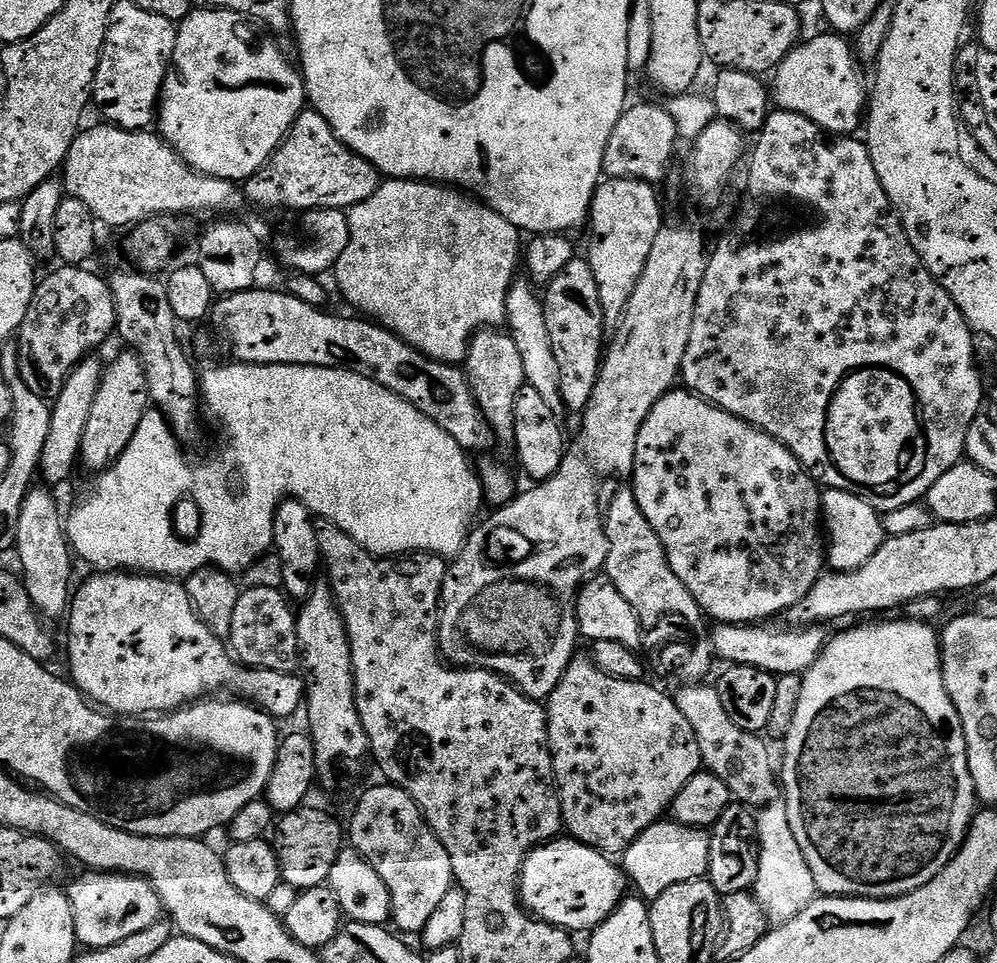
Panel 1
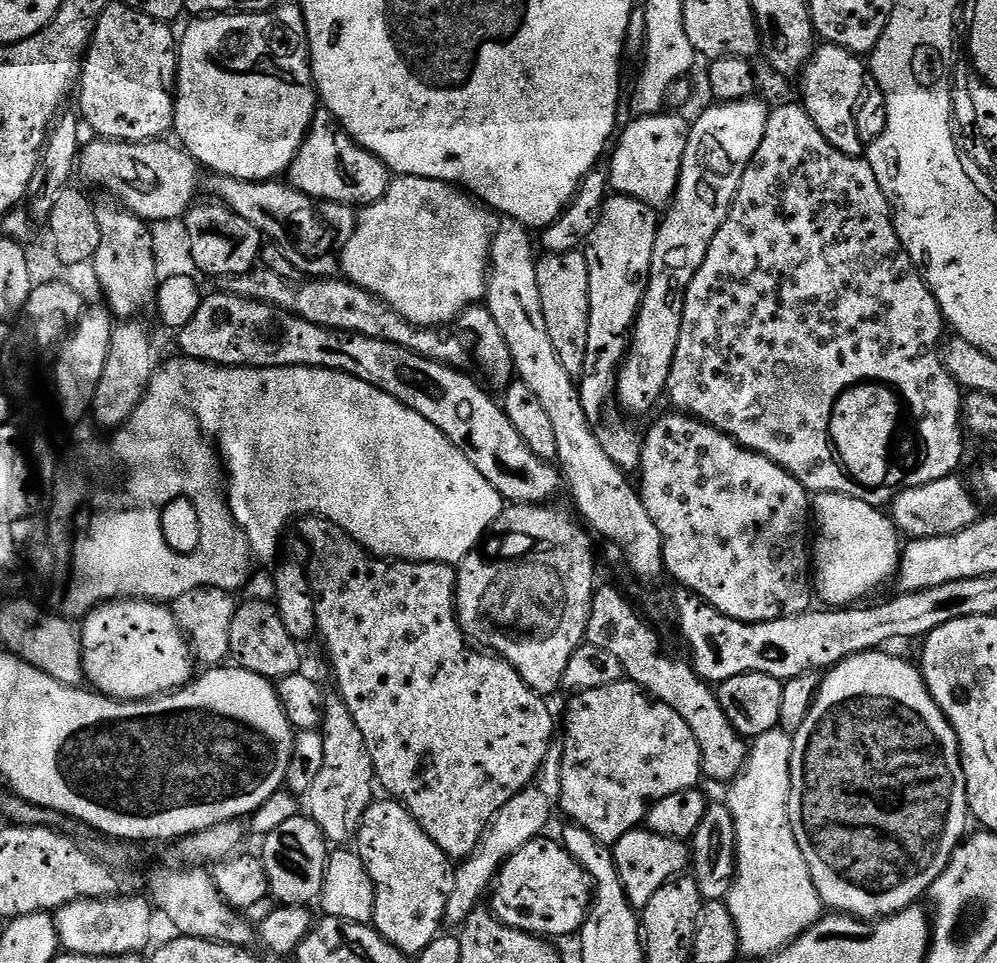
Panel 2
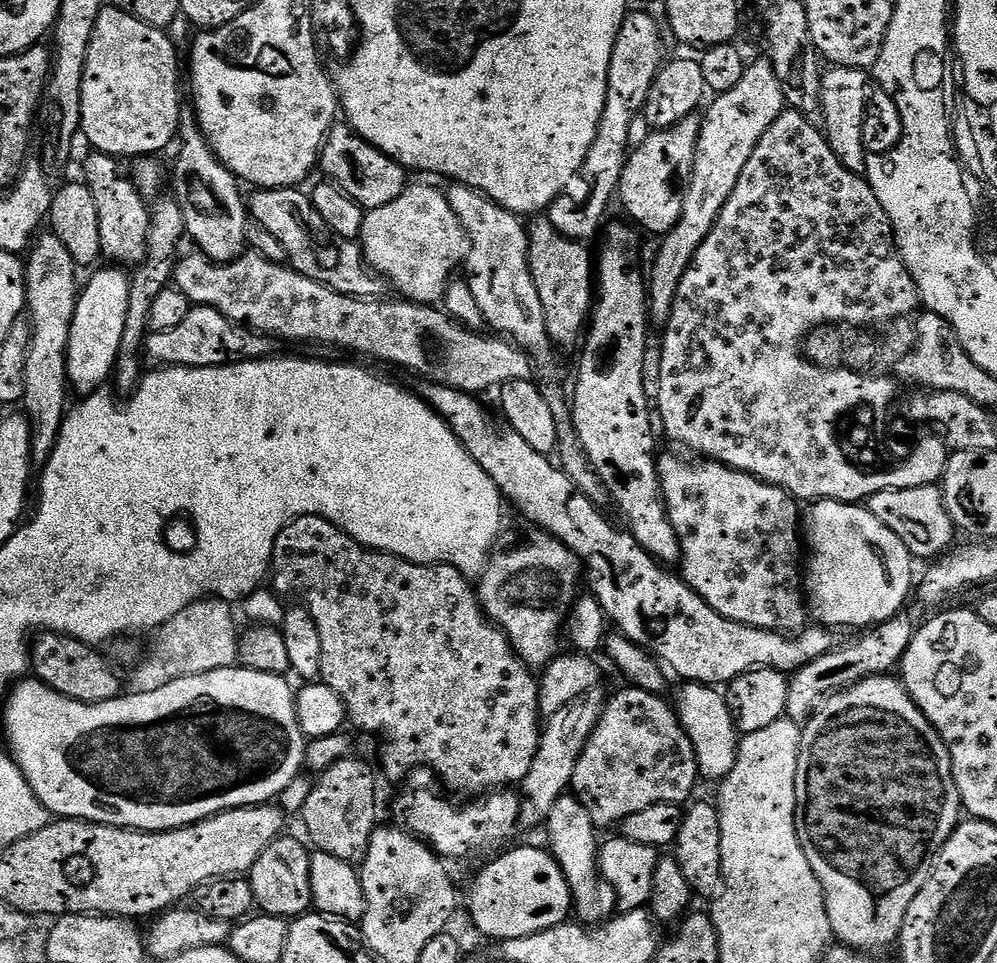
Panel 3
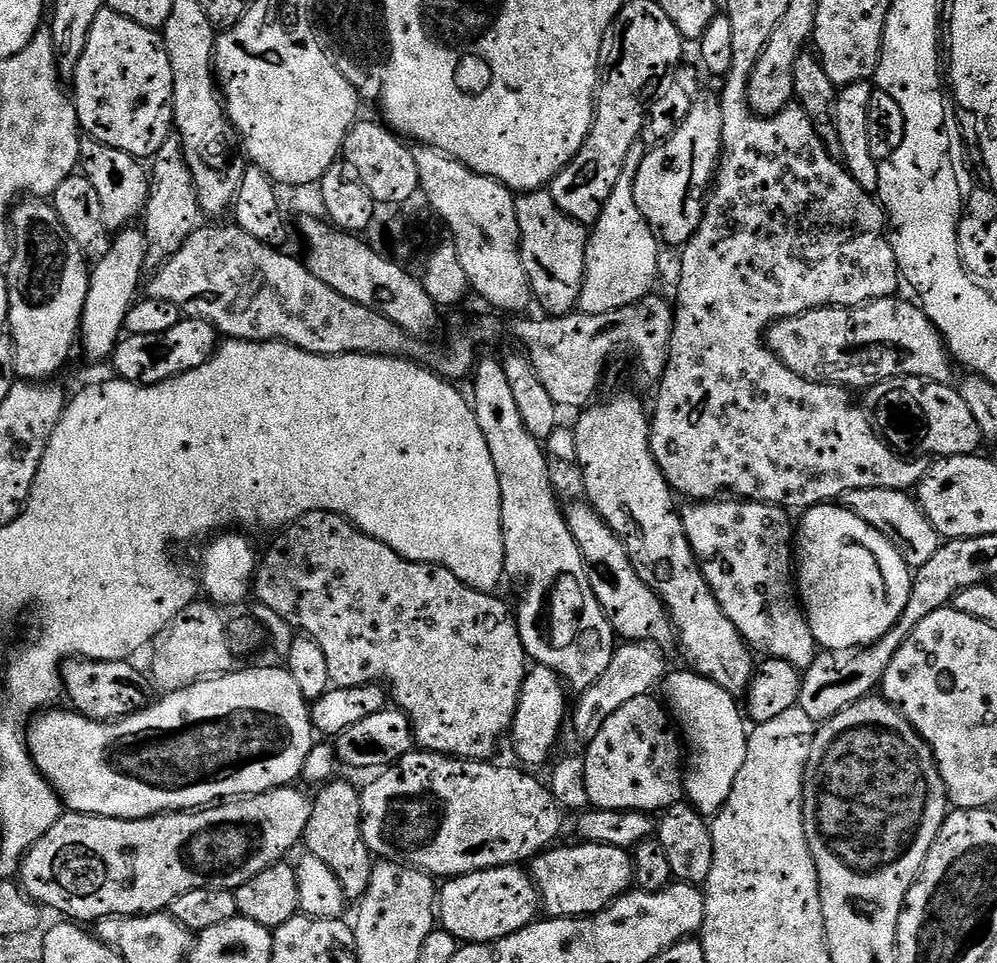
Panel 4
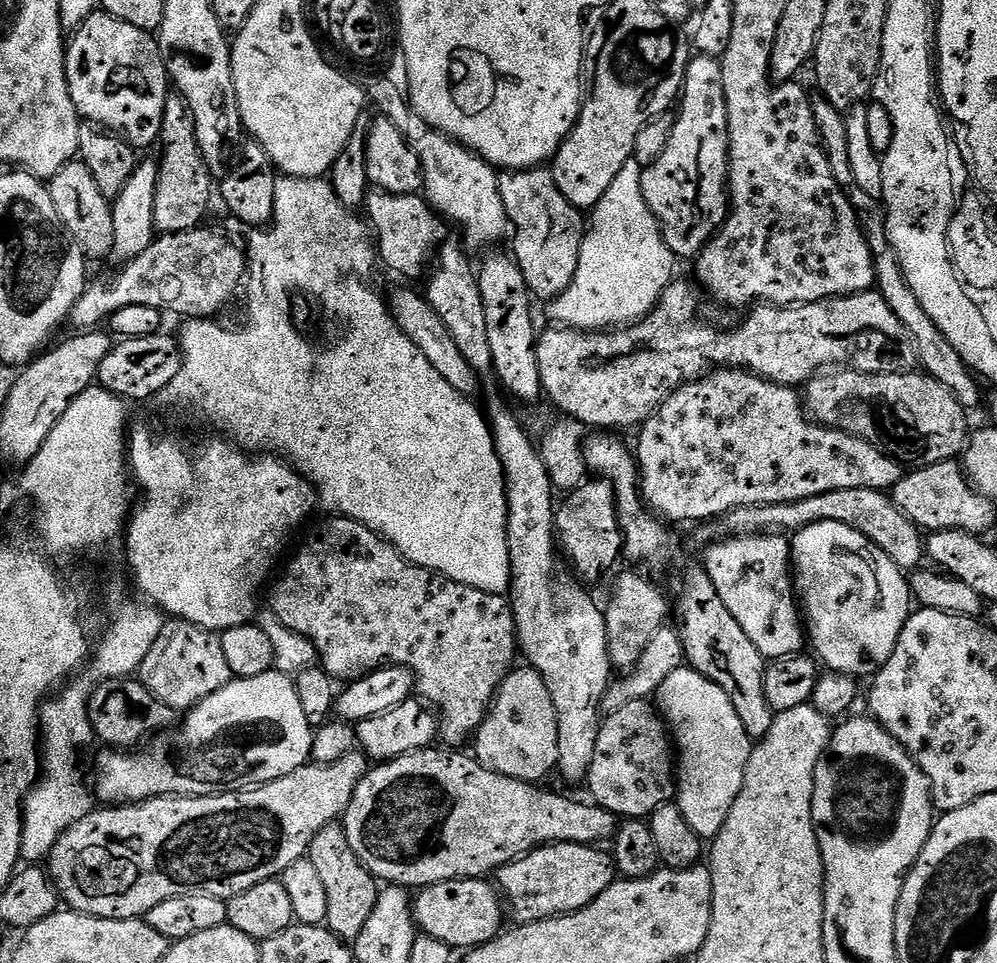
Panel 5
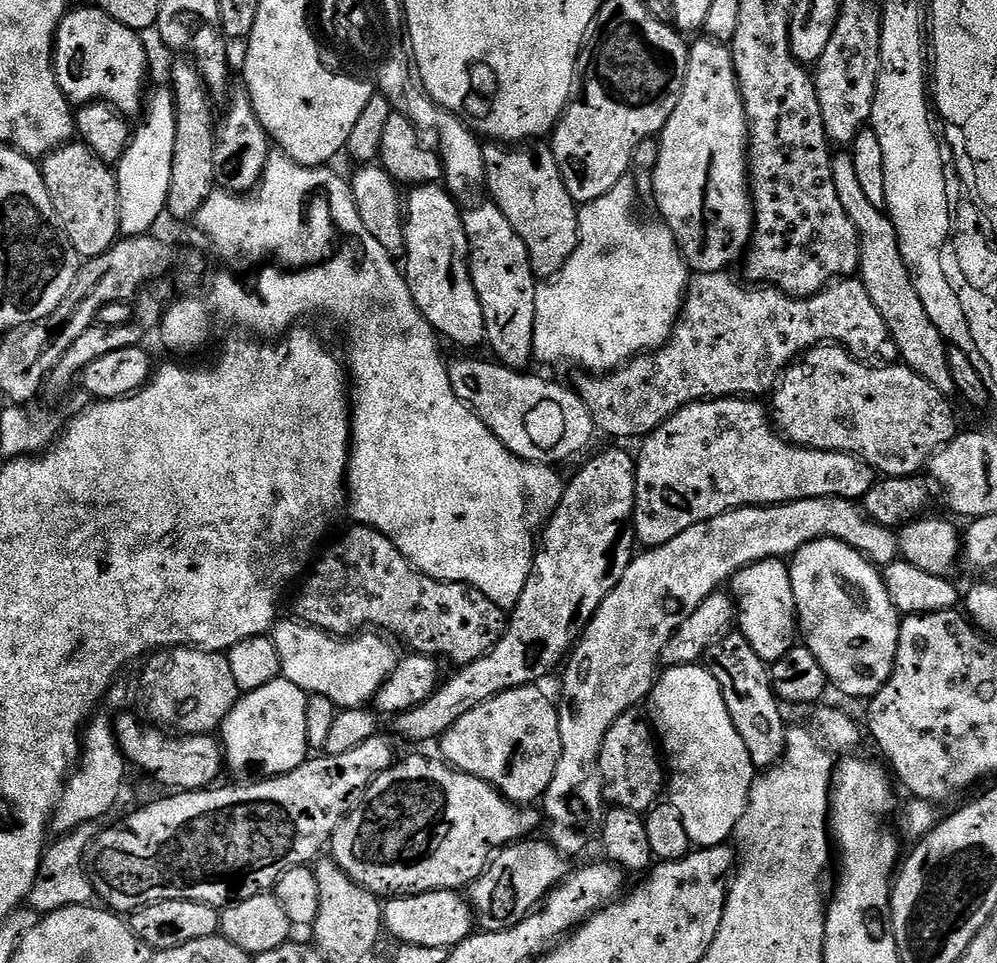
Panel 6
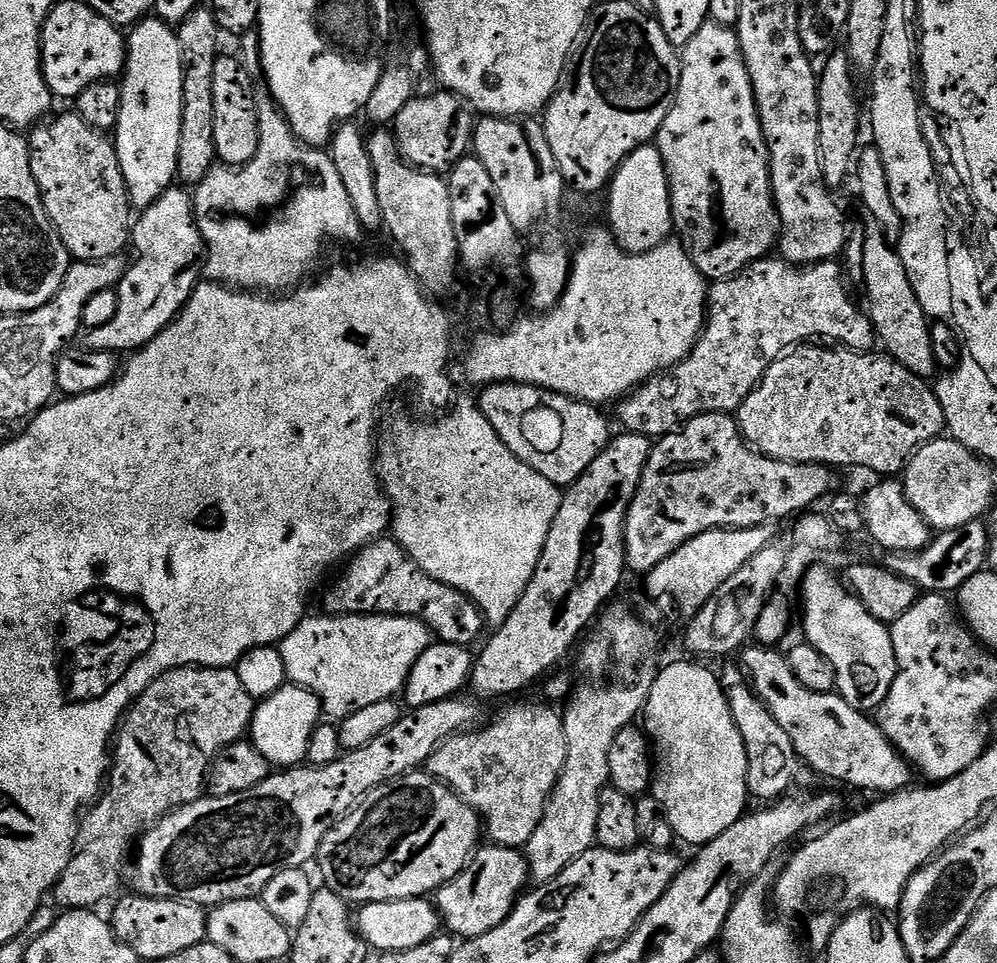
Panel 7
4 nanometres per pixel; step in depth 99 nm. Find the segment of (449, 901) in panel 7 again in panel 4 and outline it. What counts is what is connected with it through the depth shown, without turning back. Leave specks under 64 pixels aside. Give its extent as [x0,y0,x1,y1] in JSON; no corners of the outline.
[530,842,636,917]

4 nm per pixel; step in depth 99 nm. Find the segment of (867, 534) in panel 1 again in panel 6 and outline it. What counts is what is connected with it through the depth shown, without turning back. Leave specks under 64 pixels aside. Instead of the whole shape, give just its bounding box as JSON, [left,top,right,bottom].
[788,538,902,702]

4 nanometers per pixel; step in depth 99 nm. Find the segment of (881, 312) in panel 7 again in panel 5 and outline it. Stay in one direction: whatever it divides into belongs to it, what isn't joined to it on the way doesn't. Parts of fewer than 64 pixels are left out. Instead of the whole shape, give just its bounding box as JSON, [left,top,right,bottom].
[812,98,981,410]

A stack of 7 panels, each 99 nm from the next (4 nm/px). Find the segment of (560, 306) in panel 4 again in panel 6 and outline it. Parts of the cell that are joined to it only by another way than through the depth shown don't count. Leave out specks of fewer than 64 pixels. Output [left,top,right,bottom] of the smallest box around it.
[484,142,578,278]

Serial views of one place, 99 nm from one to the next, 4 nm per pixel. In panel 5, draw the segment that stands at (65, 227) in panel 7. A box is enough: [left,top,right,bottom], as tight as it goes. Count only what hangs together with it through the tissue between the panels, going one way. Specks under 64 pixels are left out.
[47,162,114,261]

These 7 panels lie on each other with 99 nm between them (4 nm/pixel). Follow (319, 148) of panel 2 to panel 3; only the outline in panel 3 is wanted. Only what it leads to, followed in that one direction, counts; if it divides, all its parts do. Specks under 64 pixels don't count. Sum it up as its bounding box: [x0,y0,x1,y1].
[318,122,410,210]

